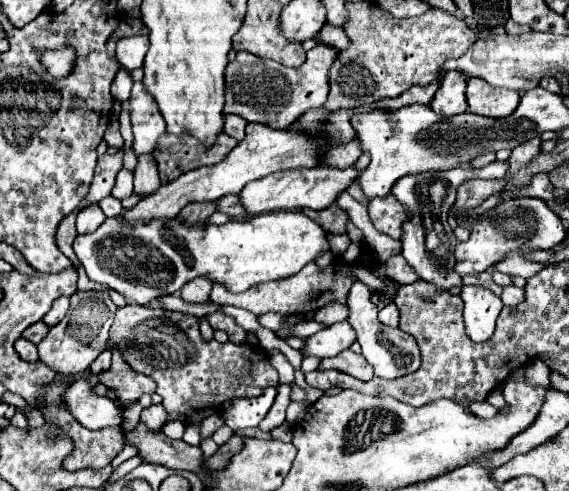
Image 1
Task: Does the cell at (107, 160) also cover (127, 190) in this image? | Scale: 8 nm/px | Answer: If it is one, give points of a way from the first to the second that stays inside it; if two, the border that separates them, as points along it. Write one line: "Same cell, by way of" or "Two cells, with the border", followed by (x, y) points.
Two cells, with the border (111, 195), (111, 190), (115, 185), (117, 174), (119, 174), (119, 172), (124, 168)

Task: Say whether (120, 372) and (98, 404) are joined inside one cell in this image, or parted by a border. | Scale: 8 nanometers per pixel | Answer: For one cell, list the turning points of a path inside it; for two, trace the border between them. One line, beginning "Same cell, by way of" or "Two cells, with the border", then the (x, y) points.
Two cells, with the border (87, 376), (88, 381), (91, 381), (97, 394), (112, 398), (124, 408)

